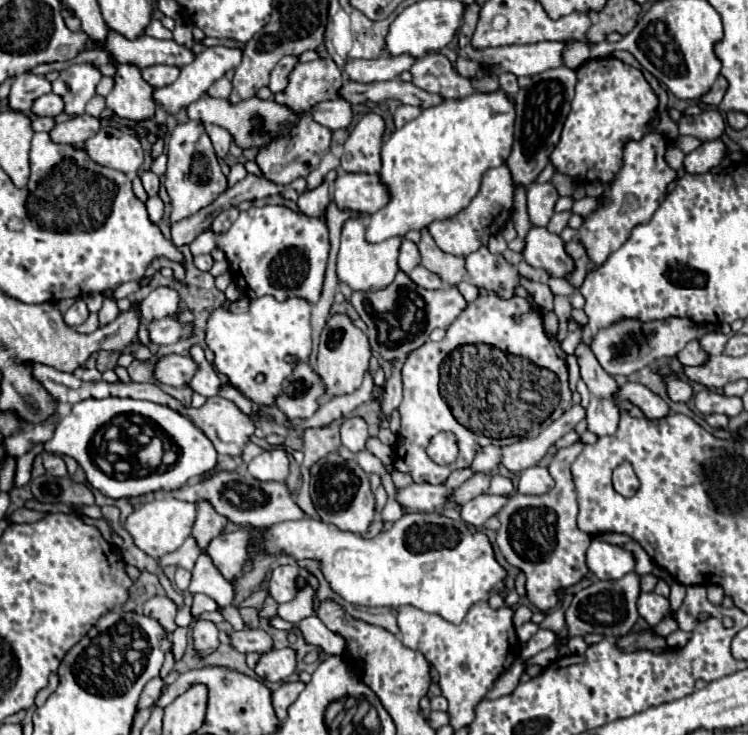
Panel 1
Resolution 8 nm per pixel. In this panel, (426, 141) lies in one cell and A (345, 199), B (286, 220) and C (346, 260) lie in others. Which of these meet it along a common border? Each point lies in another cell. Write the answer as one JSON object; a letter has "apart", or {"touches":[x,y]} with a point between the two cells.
{"A":{"touches":[389,193]},"B":"apart","C":{"touches":[381,240]}}

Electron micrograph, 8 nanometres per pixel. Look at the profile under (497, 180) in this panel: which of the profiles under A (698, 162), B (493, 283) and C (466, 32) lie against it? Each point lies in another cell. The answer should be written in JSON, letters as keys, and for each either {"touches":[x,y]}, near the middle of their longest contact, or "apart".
{"A":"apart","B":{"touches":[475,249]},"C":"apart"}

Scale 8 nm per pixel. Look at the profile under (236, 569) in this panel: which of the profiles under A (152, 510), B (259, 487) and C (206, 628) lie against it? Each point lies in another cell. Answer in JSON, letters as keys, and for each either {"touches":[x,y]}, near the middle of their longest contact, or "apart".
{"A":"apart","B":{"touches":[246,524]},"C":"apart"}

